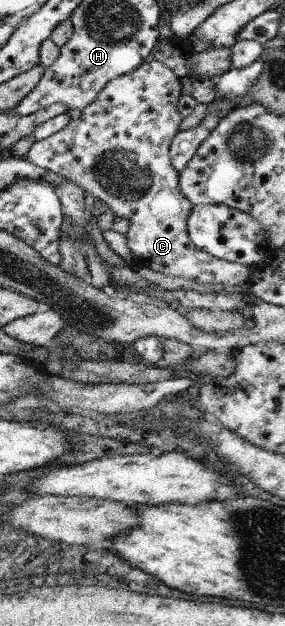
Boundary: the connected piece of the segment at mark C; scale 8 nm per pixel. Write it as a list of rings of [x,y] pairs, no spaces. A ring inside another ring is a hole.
[[[155,59],[144,62],[131,73],[110,80],[96,100],[81,111],[80,118],[70,118],[66,128],[54,132],[52,136],[35,141],[24,158],[40,168],[50,170],[84,190],[85,195],[94,196],[108,205],[115,218],[127,218],[133,225],[131,243],[134,268],[146,266],[162,272],[166,276],[180,276],[204,286],[237,286],[247,288],[250,274],[254,276],[256,265],[248,266],[238,262],[228,262],[200,251],[188,236],[188,216],[194,204],[184,196],[178,172],[170,160],[170,145],[180,132],[182,114],[178,112],[178,102],[182,96],[180,77],[168,66]]]

